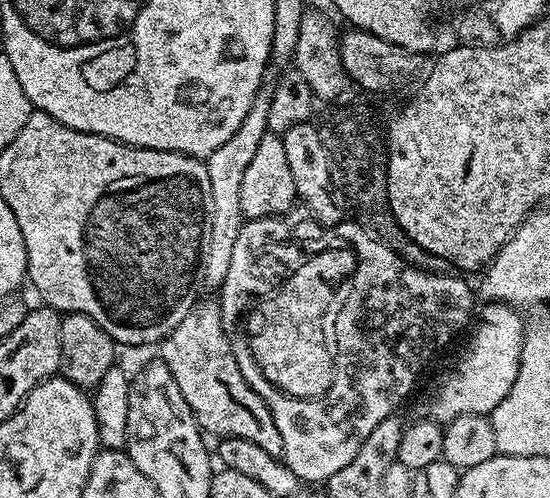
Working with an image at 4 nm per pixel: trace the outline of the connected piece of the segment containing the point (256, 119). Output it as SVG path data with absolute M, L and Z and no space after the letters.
M269 88L259 89L258 94L254 96L252 107L248 107L248 115L244 115L244 123L236 127L236 135L232 135L232 139L216 147L216 151L212 151L204 159L208 171L208 184L212 190L212 231L208 234L208 255L204 258L202 280L207 290L220 290L228 267L231 266L232 251L244 222L240 207L240 187L244 180L244 170L252 163L252 158L256 156L256 150L260 147L260 139L264 139L268 131L270 94Z

